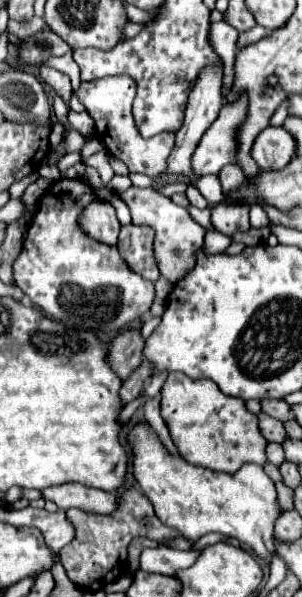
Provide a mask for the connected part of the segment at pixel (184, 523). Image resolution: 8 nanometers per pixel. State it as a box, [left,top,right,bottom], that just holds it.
[129,425,283,565]

